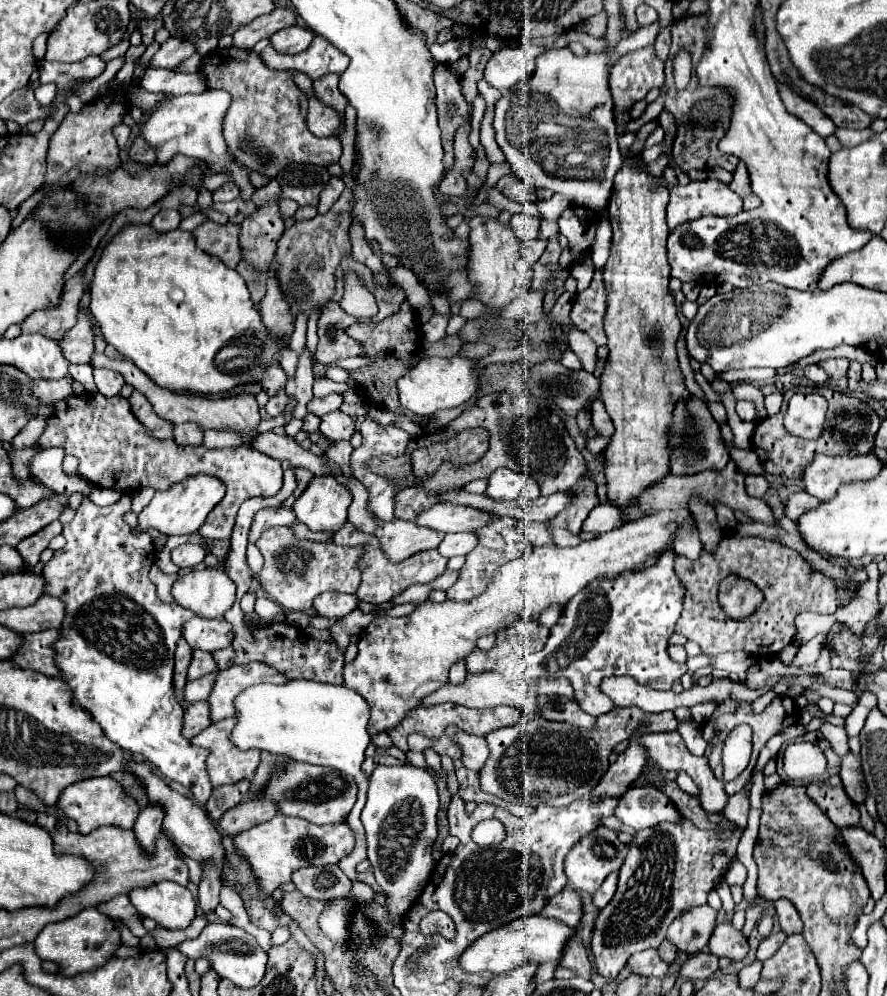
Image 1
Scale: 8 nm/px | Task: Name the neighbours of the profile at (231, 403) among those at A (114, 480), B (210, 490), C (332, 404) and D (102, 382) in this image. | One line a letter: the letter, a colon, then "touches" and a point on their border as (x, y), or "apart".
A: touches (246, 447)
B: apart
C: apart
D: touches (112, 370)

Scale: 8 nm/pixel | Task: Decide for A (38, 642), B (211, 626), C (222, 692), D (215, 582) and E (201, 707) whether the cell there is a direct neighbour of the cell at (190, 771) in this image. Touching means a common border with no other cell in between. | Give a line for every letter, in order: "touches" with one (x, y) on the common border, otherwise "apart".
A: touches (55, 653)
B: touches (184, 623)
C: apart
D: touches (185, 608)
E: touches (182, 726)

